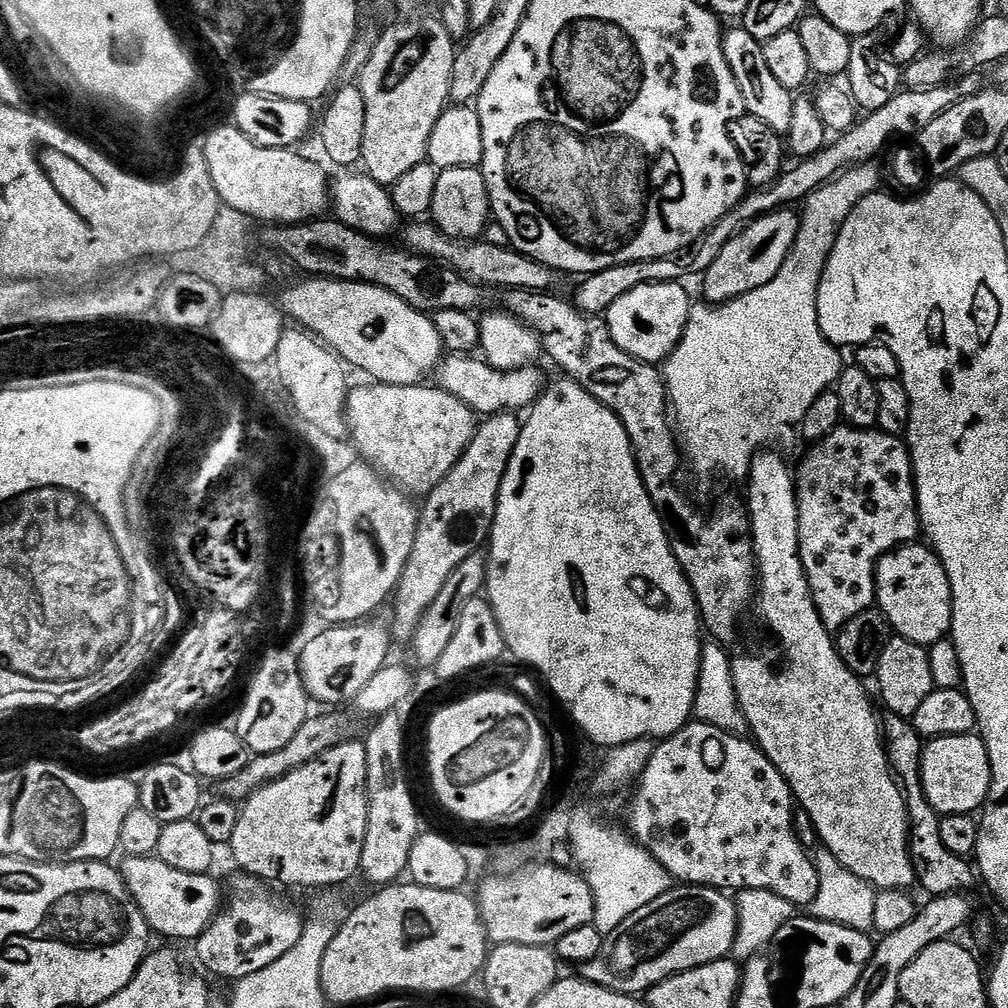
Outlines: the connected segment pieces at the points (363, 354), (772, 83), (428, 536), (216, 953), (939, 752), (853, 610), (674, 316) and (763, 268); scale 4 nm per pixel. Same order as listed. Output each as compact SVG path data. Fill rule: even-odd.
M304 278L287 285L278 296L278 303L287 319L319 338L343 360L345 365L361 368L365 377L382 384L410 386L424 384L427 376L437 371L446 349L436 329L436 321L429 313L419 312L414 306L402 302L392 292L377 284L358 284L350 280Z
M736 26L724 32L722 50L726 54L730 74L734 74L734 82L738 82L738 90L742 90L742 102L747 115L759 120L765 128L774 130L777 136L787 137L790 130L790 117L794 114L794 92L793 89L782 86L778 78L774 78L770 65L766 62L762 41L754 38L750 30L746 30L743 26Z
M509 410L483 417L477 423L470 446L466 446L454 470L450 470L450 474L446 474L446 478L442 478L442 482L438 482L434 490L423 497L414 550L410 550L410 558L402 570L400 581L396 583L391 601L390 632L397 641L411 641L422 614L432 605L434 598L442 594L446 578L450 578L450 574L454 574L454 570L458 570L470 554L481 551L487 545L492 535L502 478L506 478L506 466L510 466L514 446L518 446L522 420L516 416L519 415Z
M236 874L232 880L232 897L212 919L212 925L195 941L194 948L204 963L205 973L213 972L235 982L273 965L289 953L302 938L305 917L292 904L271 892L265 881L256 876ZM269 888L269 889L268 889ZM208 971L208 972L207 972Z
M976 734L940 736L927 741L920 754L920 784L924 787L930 806L941 816L976 814L988 798L992 771L983 740Z
M841 426L819 442L813 443L808 457L800 464L800 472L795 473L796 497L798 498L798 542L800 543L800 557L802 566L806 570L806 578L810 582L810 590L814 598L814 606L818 606L818 614L829 632L839 632L854 614L862 614L862 610L876 604L876 561L882 559L897 546L913 543L921 535L920 514L916 510L916 477L912 474L912 456L908 452L908 445L899 436L891 436L879 430L870 428L853 428Z
M680 282L643 284L630 290L630 294L622 294L622 298L618 298L606 313L610 338L614 338L616 345L626 350L626 354L647 364L659 365L667 360L678 346L692 312L693 301L688 300L684 287Z
M779 208L777 212L766 214L746 226L741 236L735 236L730 242L726 242L722 254L714 258L714 266L704 272L703 299L709 304L725 304L734 298L750 294L750 290L758 290L758 286L766 286L766 282L770 282L774 274L782 270L782 262L786 262L798 238L799 229L799 215L788 208Z

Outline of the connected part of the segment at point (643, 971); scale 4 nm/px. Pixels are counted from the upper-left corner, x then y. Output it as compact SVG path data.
M699 884L673 886L666 894L654 898L650 906L642 906L642 910L630 914L630 918L622 921L620 929L605 939L600 956L579 965L578 972L583 979L606 990L639 997L674 974L682 974L686 970L694 970L698 966L725 959L732 951L737 934L738 910L735 899L727 891L701 888Z

